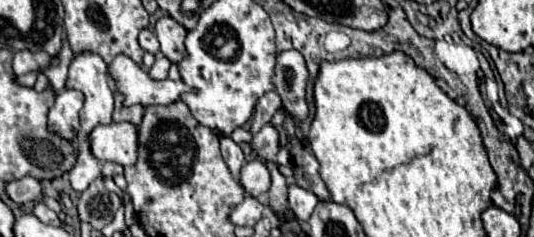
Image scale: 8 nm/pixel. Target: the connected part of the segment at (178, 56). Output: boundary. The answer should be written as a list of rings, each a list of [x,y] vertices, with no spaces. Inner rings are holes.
[[[169,16],[161,18],[155,24],[155,34],[161,42],[161,52],[169,58],[171,64],[179,64],[187,56],[187,50],[185,50],[187,30],[181,24],[177,24],[173,18]]]

